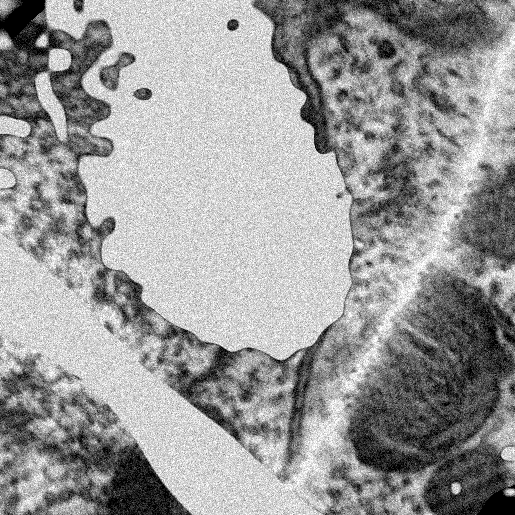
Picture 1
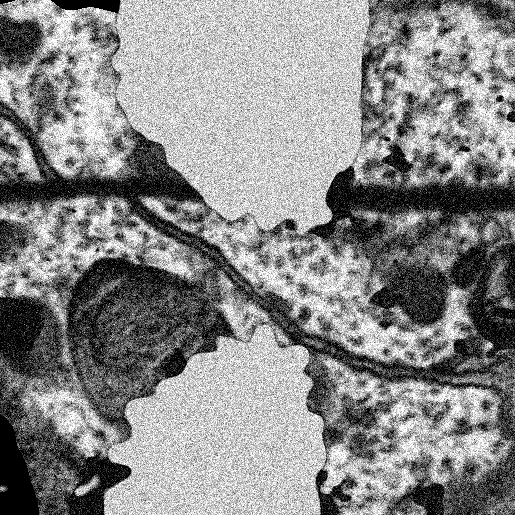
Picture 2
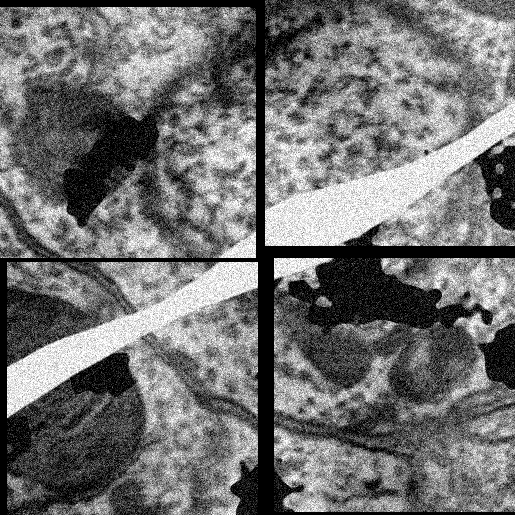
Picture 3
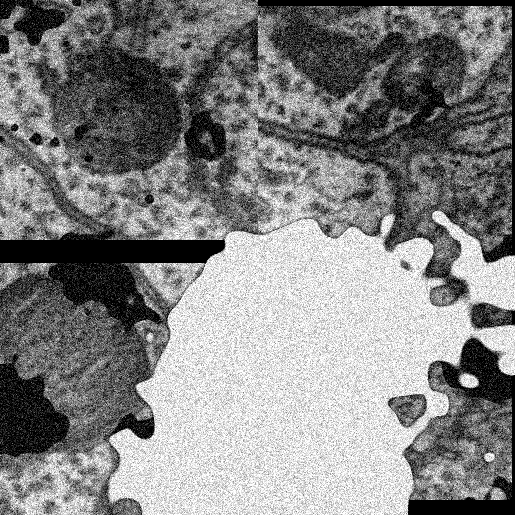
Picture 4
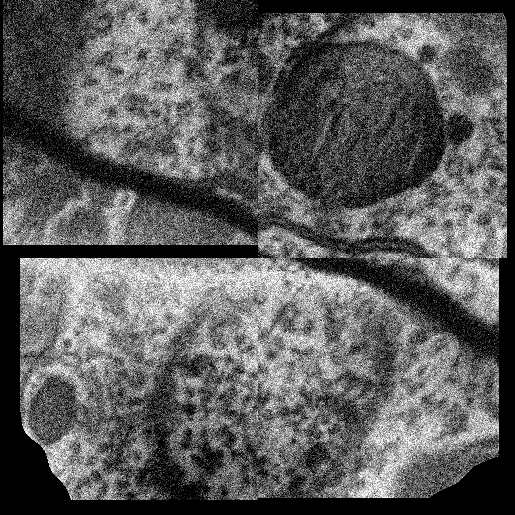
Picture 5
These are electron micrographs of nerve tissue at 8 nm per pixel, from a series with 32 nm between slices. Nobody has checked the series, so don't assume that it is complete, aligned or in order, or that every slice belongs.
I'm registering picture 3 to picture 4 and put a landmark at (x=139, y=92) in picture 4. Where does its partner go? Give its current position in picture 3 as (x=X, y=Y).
(x=97, y=123)

